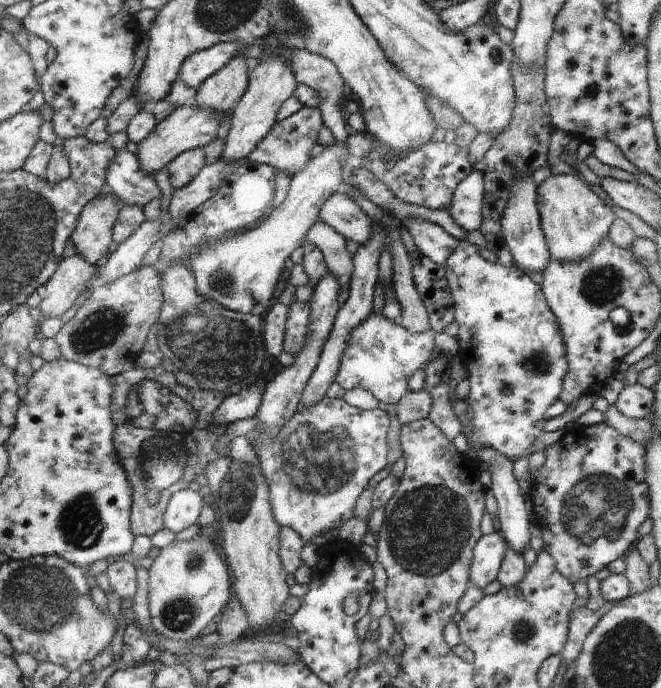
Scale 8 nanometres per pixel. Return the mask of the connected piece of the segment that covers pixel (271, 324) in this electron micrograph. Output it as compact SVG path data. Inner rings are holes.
M275 302L265 316L266 342L270 346L270 352L274 357L280 356L285 350L290 313L291 307Z

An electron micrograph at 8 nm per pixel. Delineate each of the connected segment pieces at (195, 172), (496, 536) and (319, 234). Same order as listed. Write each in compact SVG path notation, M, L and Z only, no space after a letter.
M205 147L185 152L174 159L167 167L173 189L180 190L192 184L207 164Z
M494 532L482 537L477 546L471 582L480 588L490 586L494 580L499 580L501 568L506 556L508 540L502 532Z
M320 220L310 229L307 241L314 243L320 250L324 251L331 273L338 277L342 286L351 284L355 273L355 257L352 257L350 250L348 250L345 235Z

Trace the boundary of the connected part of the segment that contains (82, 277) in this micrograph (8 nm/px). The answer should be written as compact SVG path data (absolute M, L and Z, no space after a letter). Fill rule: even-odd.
M75 255L64 260L57 273L40 288L42 301L38 307L47 314L47 318L56 318L56 316L66 314L68 310L72 310L76 306L78 298L85 290L84 284L96 277L97 273L96 269L84 257Z

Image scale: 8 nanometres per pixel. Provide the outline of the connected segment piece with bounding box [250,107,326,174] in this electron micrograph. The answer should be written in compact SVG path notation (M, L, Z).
M306 107L294 116L281 120L266 137L266 140L261 142L258 150L250 155L250 159L298 174L311 161L310 152L312 152L314 144L318 142L320 130L324 128L324 125L326 124L322 109Z

